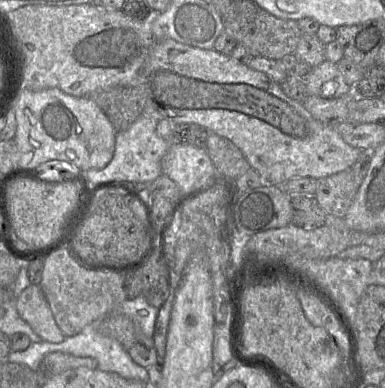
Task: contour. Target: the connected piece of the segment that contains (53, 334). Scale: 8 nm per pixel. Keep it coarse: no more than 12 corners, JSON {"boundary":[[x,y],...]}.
{"boundary":[[30,284],[16,309],[44,341],[61,343],[57,325],[39,285]]}

